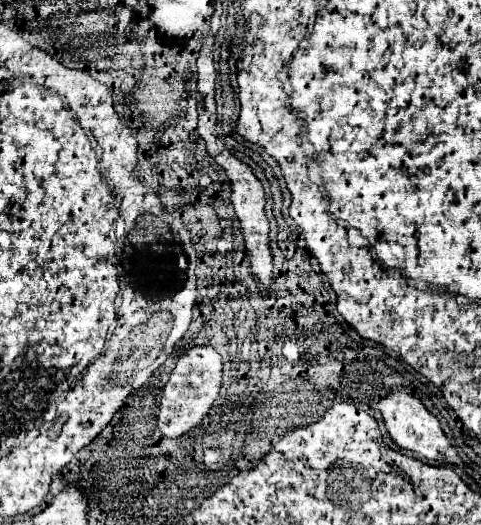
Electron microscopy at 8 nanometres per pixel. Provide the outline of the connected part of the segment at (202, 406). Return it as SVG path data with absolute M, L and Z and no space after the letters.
M191 347L175 365L161 397L161 407L157 415L157 427L163 435L177 439L185 433L189 433L195 425L199 425L203 419L207 419L215 399L219 397L223 381L223 361L221 355L211 347Z

